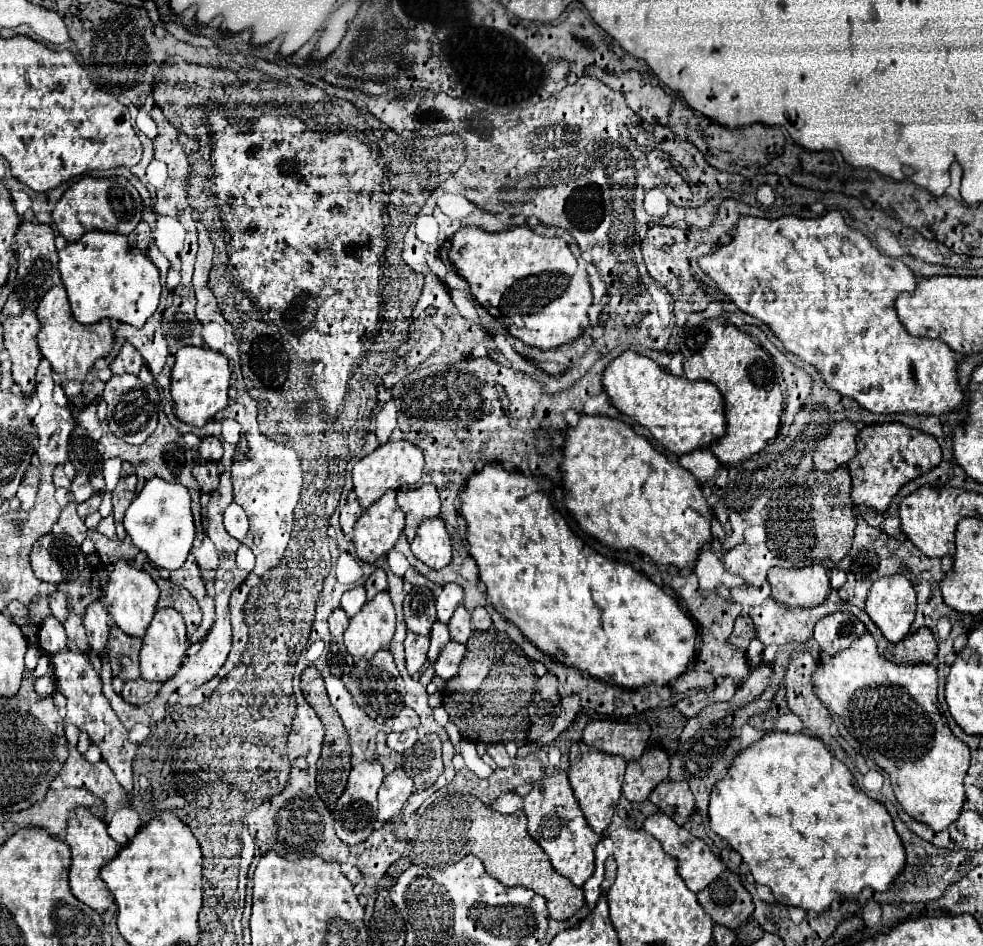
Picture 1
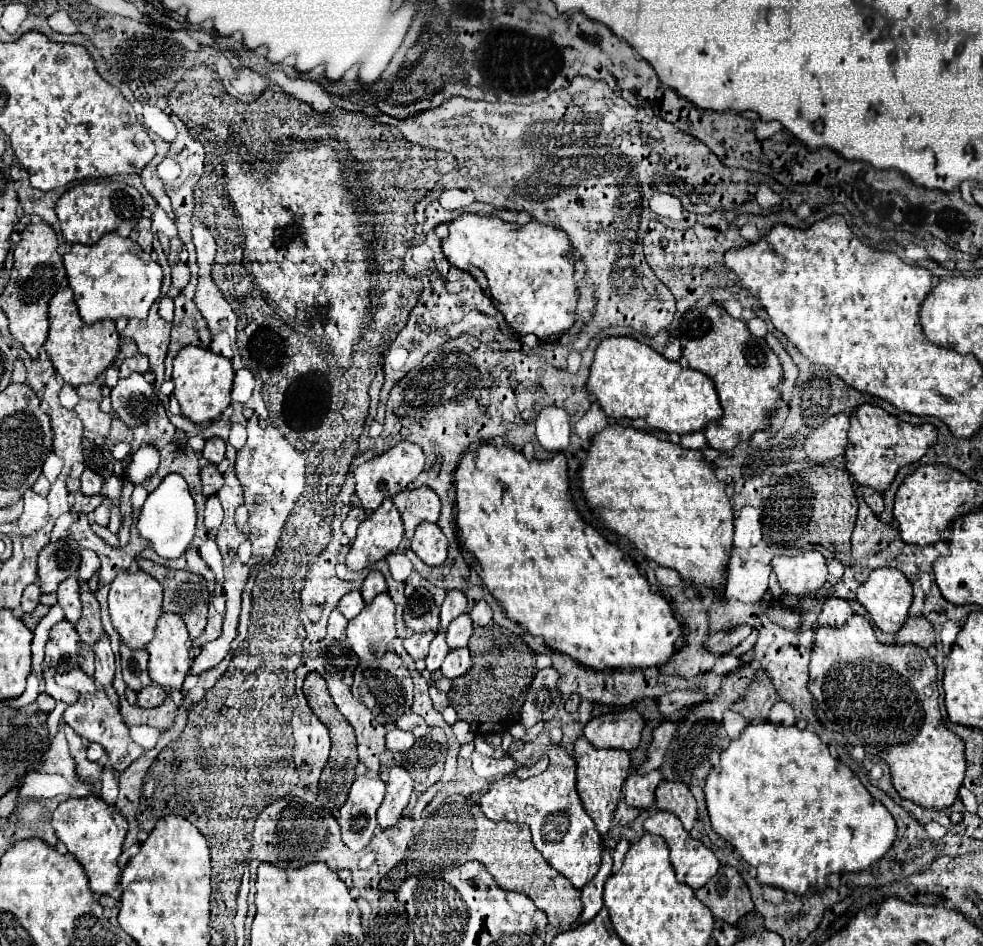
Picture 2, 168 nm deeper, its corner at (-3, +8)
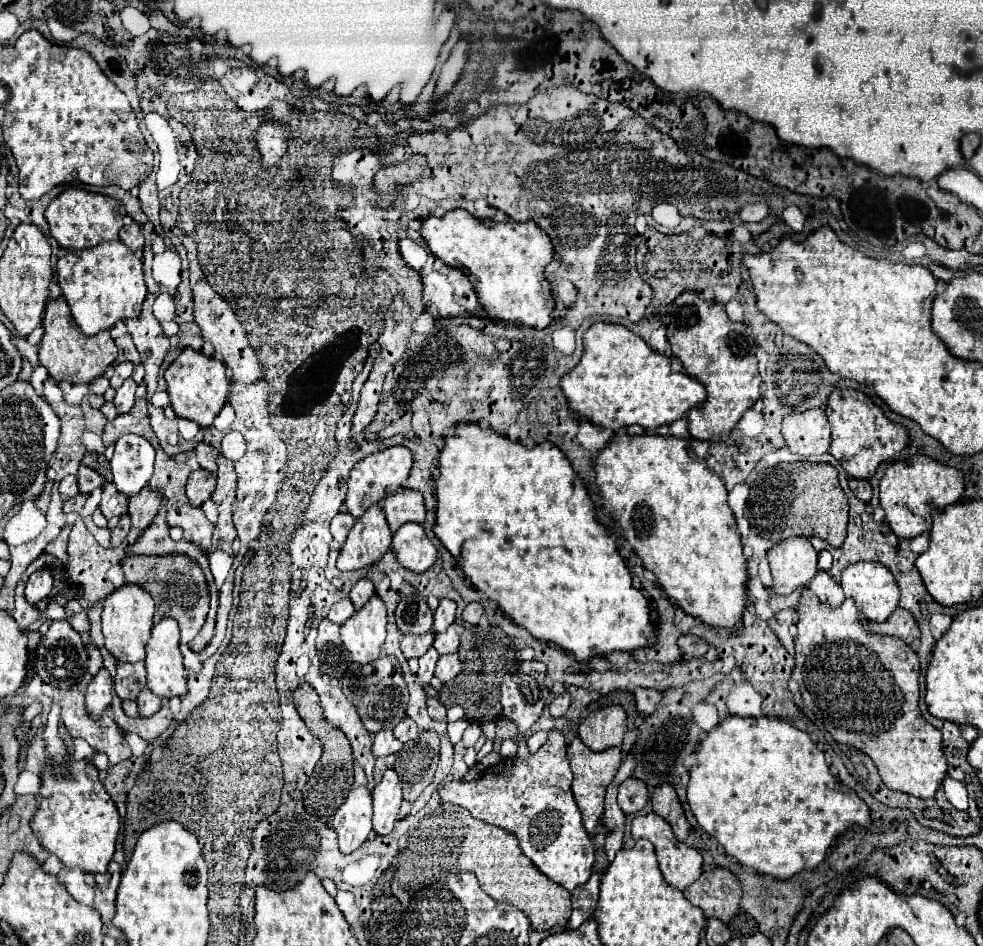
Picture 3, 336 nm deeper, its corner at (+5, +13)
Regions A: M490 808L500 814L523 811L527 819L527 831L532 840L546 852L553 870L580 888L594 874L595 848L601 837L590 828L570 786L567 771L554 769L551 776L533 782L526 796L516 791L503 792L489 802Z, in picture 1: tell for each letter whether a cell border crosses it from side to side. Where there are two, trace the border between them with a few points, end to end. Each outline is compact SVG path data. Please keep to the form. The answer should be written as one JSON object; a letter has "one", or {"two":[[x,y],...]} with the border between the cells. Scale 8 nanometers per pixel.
{"A":"one"}

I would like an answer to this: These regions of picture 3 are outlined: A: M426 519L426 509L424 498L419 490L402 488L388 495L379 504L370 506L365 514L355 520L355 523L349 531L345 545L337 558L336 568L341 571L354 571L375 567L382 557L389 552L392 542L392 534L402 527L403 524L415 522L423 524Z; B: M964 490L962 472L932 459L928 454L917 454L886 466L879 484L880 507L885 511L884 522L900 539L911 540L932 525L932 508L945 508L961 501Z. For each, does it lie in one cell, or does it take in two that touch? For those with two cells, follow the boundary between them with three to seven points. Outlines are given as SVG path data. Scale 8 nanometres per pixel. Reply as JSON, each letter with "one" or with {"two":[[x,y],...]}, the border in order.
{"A":{"two":[[379,504],[378,506],[384,515],[385,523],[391,534]]},"B":"one"}

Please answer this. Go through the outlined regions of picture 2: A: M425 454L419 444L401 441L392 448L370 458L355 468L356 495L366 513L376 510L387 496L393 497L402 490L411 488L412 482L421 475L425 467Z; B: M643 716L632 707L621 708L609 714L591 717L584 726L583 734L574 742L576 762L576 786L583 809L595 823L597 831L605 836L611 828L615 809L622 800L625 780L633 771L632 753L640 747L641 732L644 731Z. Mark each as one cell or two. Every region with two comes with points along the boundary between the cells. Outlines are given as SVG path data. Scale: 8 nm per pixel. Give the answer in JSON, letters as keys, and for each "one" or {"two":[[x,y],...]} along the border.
{"A":"one","B":{"two":[[583,733],[597,747],[620,748],[631,753]]}}

